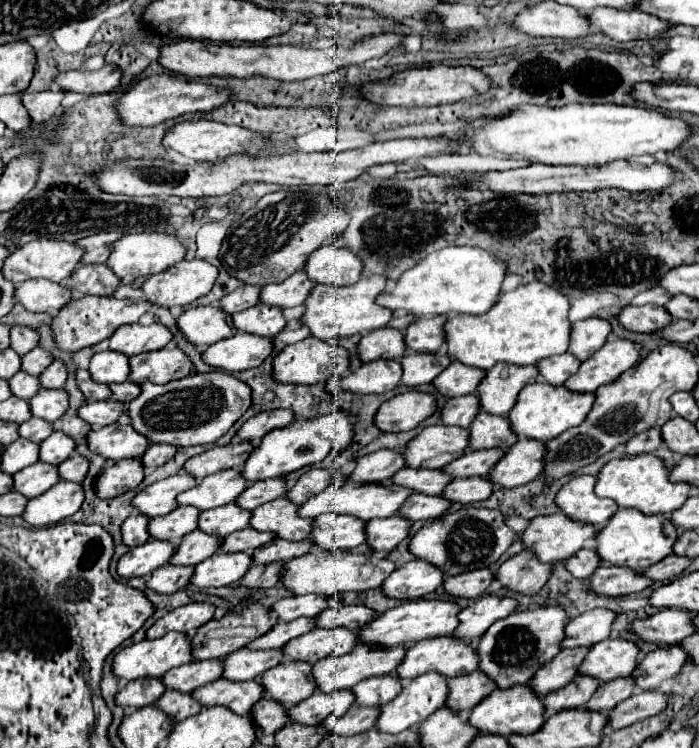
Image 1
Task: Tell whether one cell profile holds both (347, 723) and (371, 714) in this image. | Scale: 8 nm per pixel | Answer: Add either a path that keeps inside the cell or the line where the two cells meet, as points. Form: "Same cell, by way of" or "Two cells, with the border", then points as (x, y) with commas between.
Same cell, by way of (360, 715)

